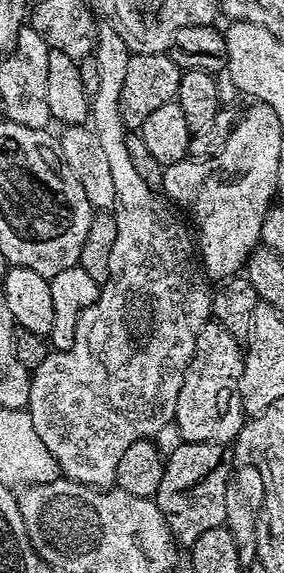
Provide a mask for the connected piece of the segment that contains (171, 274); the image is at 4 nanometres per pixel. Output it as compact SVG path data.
M109 23L100 24L93 54L97 59L97 72L100 80L97 95L90 98L89 101L89 125L95 128L94 144L101 151L105 151L105 163L109 163L109 175L113 179L113 191L115 192L113 212L117 219L117 240L113 243L113 256L109 259L109 275L111 278L102 282L99 298L96 299L91 308L83 312L77 319L77 327L73 335L73 347L48 352L47 358L31 373L31 390L29 391L29 403L26 407L27 412L30 413L33 419L33 431L37 431L37 435L41 435L41 443L45 443L45 447L49 447L49 455L53 455L53 459L57 459L60 474L70 479L70 481L76 481L82 485L92 485L94 489L106 490L115 485L115 472L121 460L121 455L124 455L125 451L138 440L158 438L161 427L174 422L175 412L177 411L177 395L181 395L181 383L185 371L193 359L193 347L197 343L197 335L213 317L211 311L213 293L212 290L207 290L209 281L201 268L192 230L186 224L183 226L175 218L176 210L156 190L150 189L144 179L141 179L141 175L137 175L137 167L133 167L133 158L129 155L129 147L127 146L129 130L121 119L121 87L125 87L125 75L129 71L131 55L131 50L127 48L125 39L121 39L118 31Z

